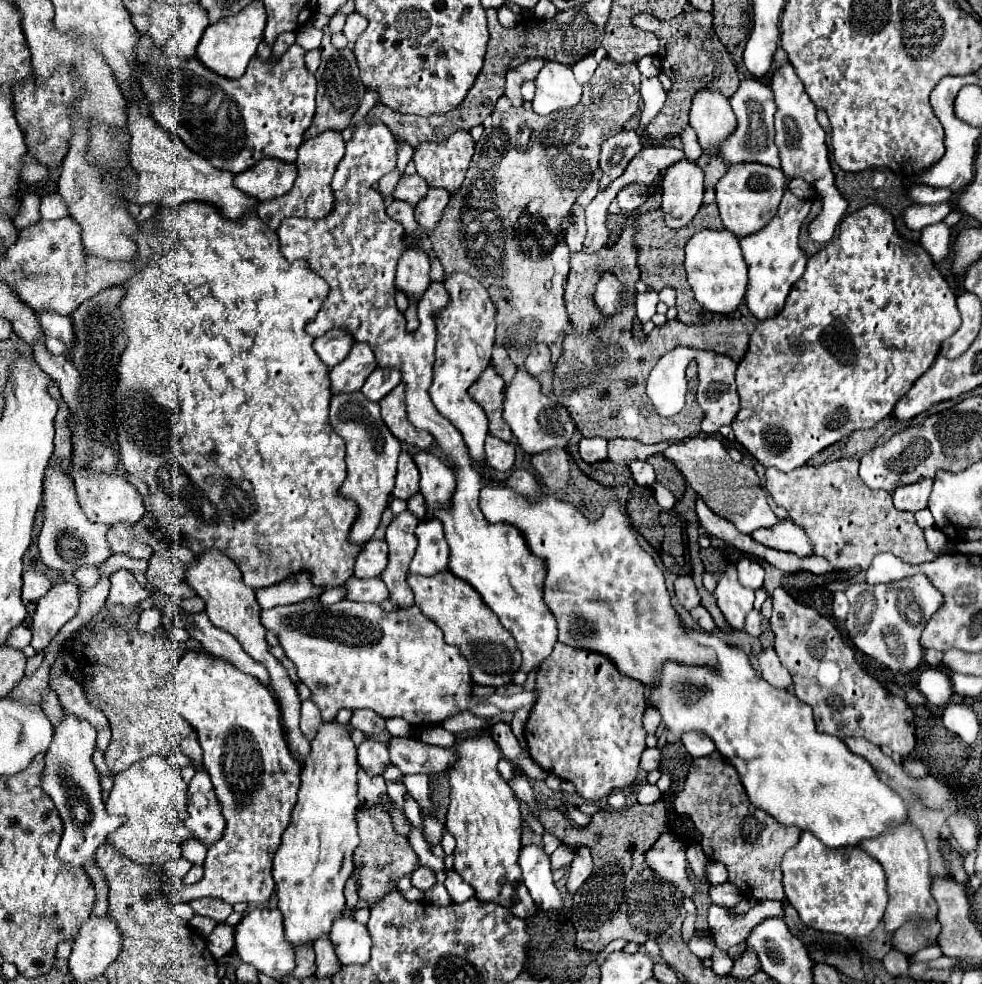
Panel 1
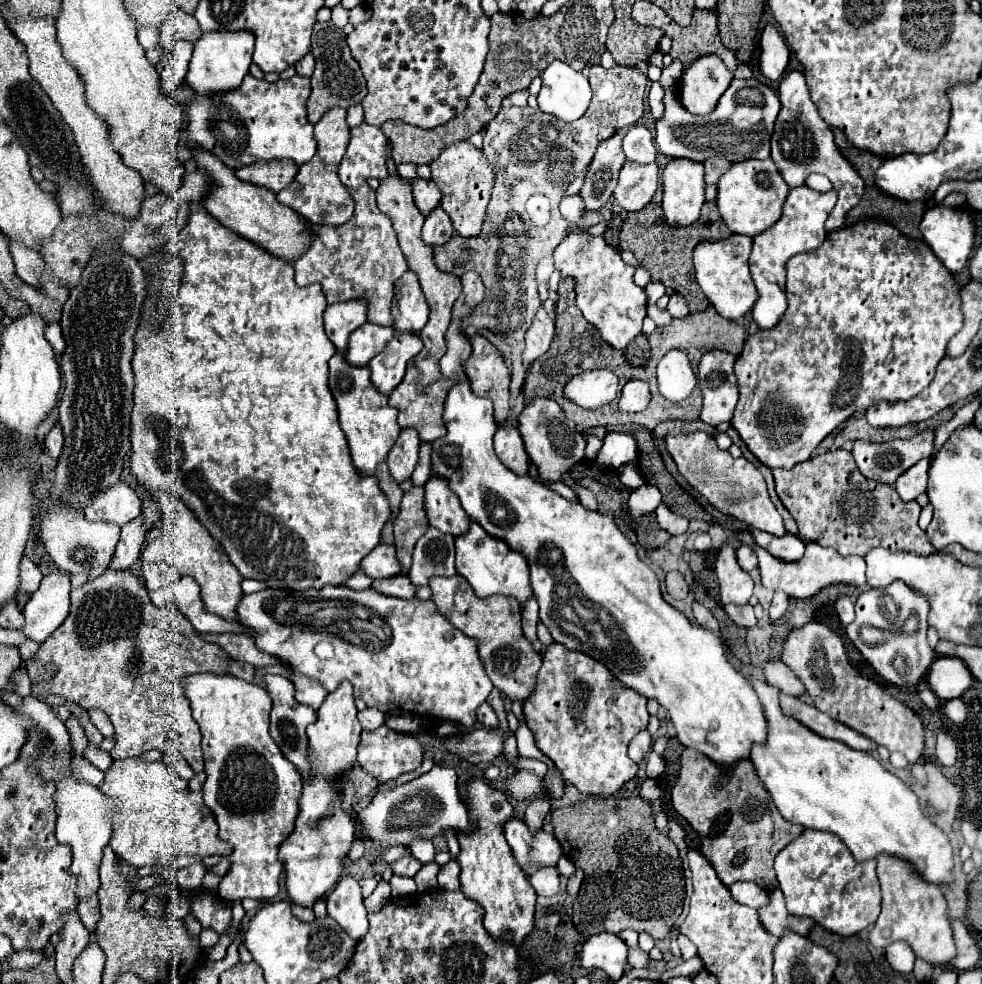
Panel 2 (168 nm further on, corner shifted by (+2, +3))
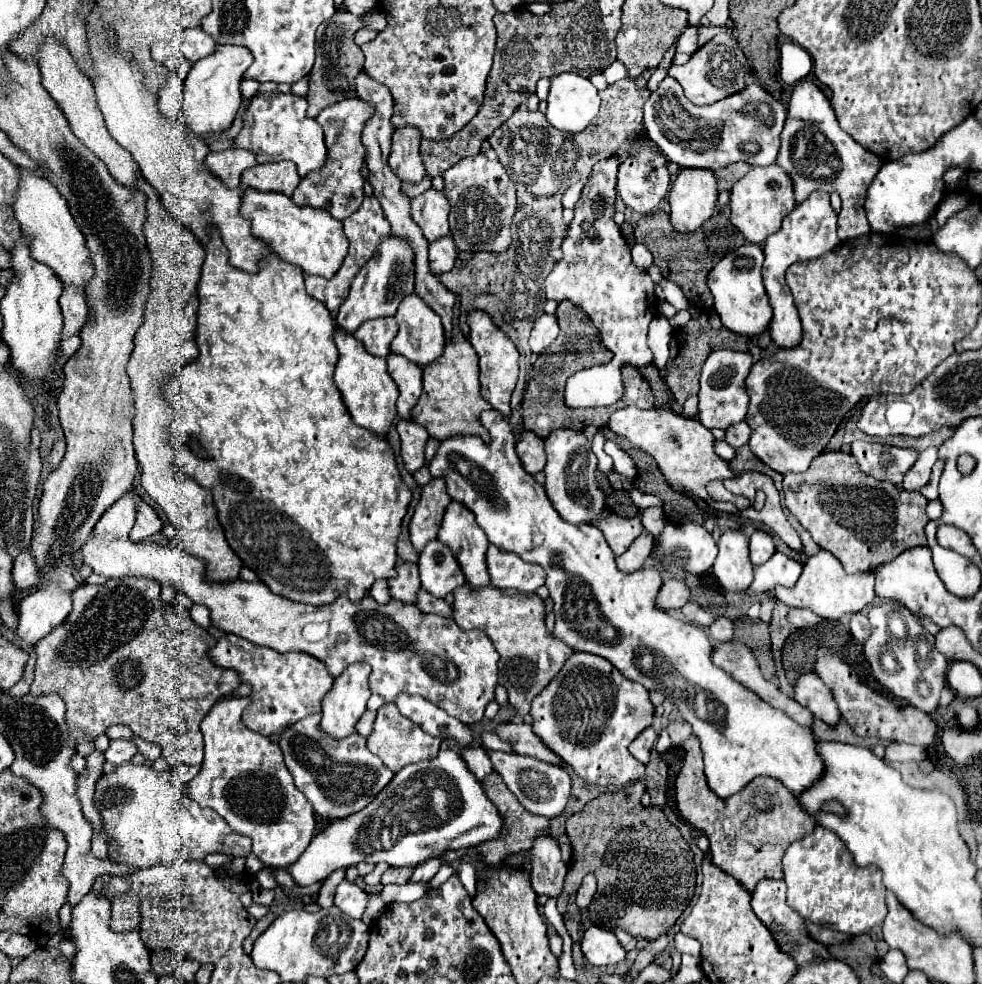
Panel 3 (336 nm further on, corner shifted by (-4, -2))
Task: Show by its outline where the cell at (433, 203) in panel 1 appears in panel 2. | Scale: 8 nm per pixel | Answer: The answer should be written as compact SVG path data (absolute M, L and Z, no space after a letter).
M437 206L427 218L425 218L425 226L423 226L423 240L431 246L437 244L445 244L453 234L453 226L451 226L451 218L447 218L447 212L441 210L441 206Z

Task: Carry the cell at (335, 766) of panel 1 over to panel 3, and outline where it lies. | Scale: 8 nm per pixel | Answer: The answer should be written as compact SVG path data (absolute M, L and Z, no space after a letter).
M349 665L327 691L321 701L323 719L321 729L335 739L341 739L355 731L355 723L365 711L369 691L369 665Z

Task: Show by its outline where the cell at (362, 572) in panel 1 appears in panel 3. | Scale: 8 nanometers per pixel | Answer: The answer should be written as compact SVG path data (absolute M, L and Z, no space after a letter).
M399 561L397 577L389 579L389 589L391 589L393 599L399 599L403 603L417 603L417 591L421 589L417 565Z

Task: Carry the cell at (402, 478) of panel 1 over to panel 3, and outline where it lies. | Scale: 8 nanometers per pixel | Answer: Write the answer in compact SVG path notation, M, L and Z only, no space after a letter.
M401 419L397 423L397 431L401 437L401 457L405 463L405 469L409 473L415 473L425 465L425 443L429 439L429 433L421 423L415 423L411 419Z

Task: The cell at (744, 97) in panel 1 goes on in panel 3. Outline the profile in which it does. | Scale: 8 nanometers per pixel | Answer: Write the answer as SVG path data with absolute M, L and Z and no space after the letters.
M665 77L657 87L657 91L651 91L643 107L645 133L649 135L649 139L653 139L653 143L659 145L659 149L669 157L669 161L677 163L679 167L711 169L711 171L717 171L735 161L745 161L749 165L775 163L779 153L779 135L783 131L785 117L787 117L785 107L779 101L775 101L761 85L747 85L743 91L727 97L725 101L699 107L683 95L683 89L673 77Z

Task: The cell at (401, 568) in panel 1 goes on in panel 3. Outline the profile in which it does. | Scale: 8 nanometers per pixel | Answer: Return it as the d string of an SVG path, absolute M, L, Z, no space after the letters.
M431 479L423 487L421 499L419 499L415 513L411 517L411 523L409 523L411 543L417 551L421 551L427 541L437 537L445 507L449 503L451 503L451 497L447 493L445 479Z

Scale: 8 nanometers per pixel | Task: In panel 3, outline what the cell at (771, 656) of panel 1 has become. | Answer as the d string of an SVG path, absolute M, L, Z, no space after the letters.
M805 673L797 679L795 699L829 727L835 727L841 719L839 707L833 699L833 693L829 691L829 685L825 685L815 673Z

